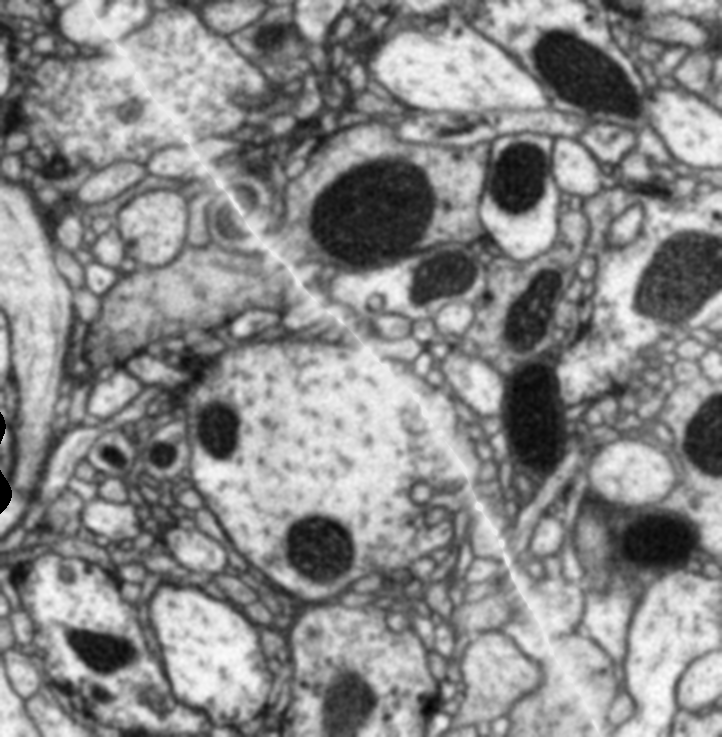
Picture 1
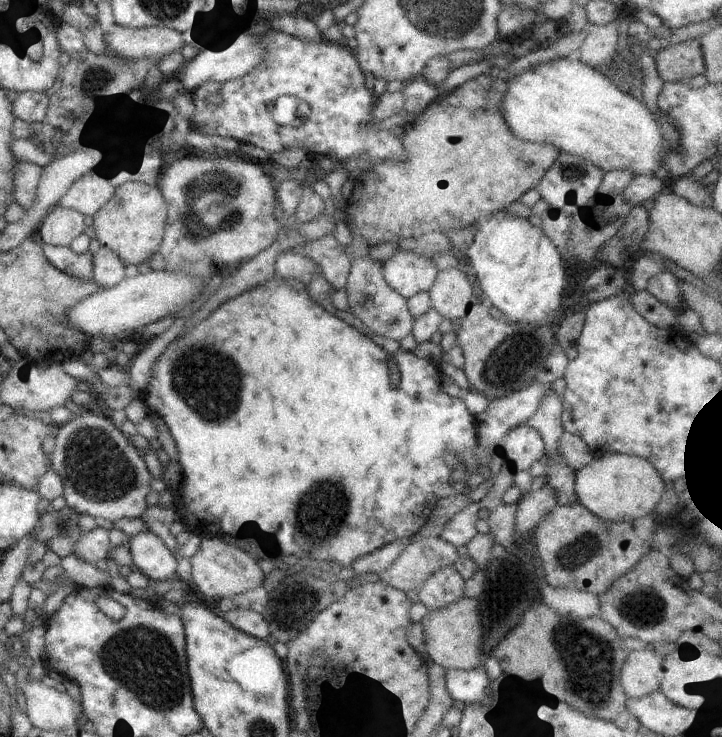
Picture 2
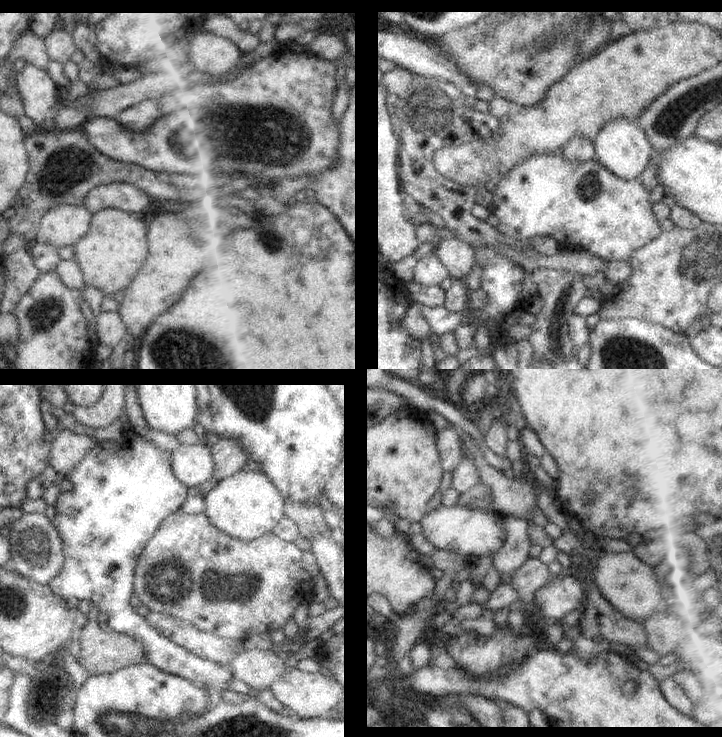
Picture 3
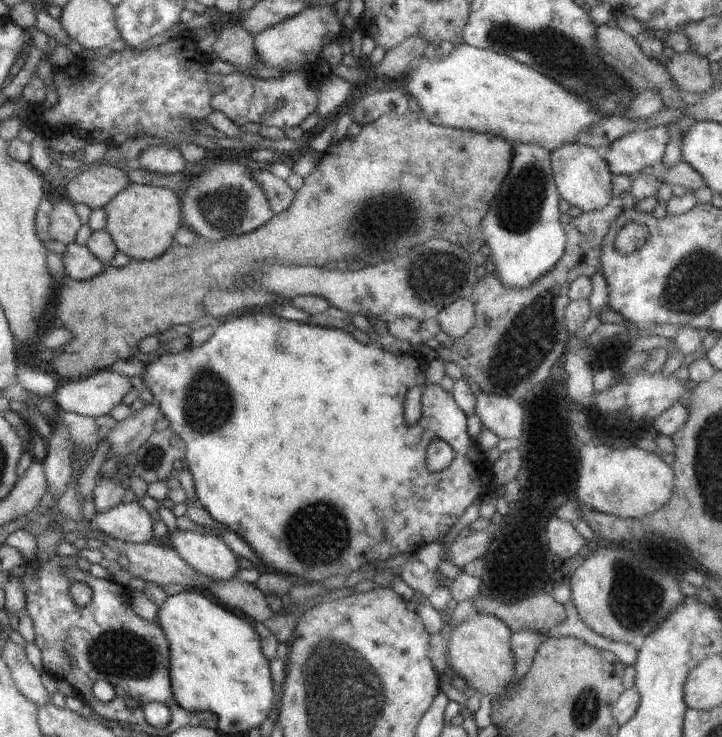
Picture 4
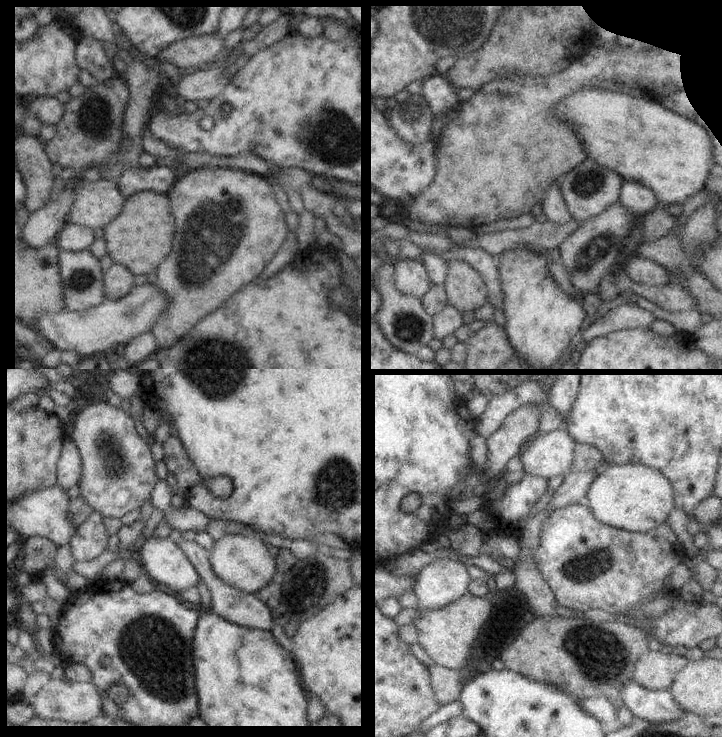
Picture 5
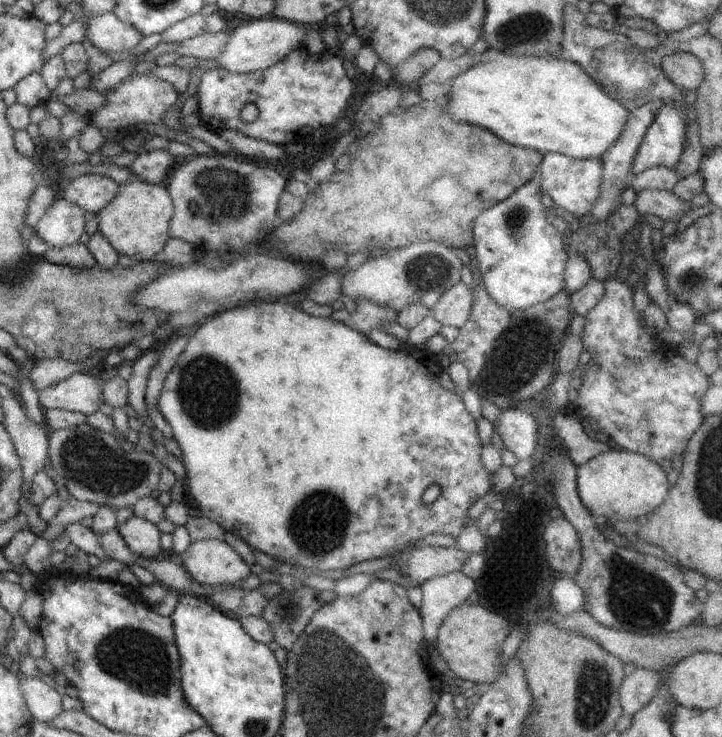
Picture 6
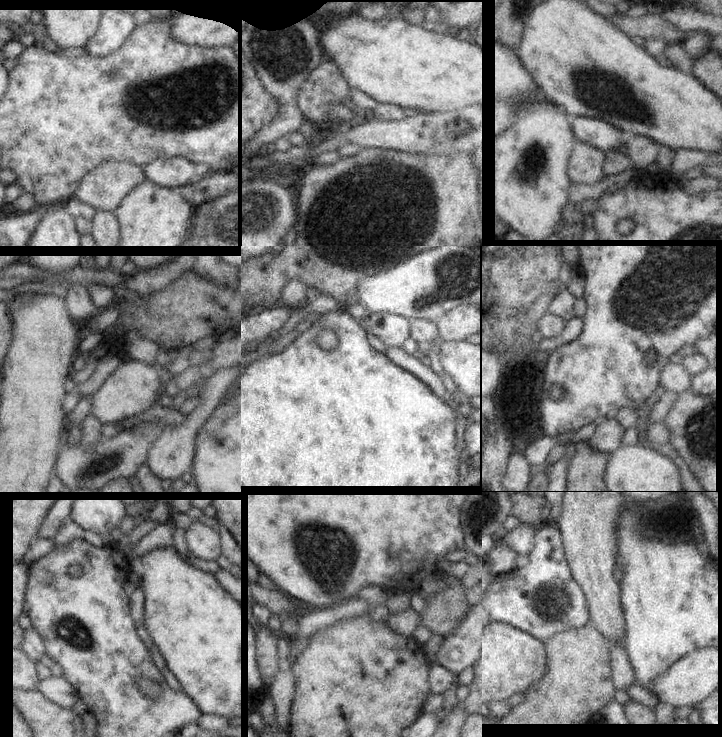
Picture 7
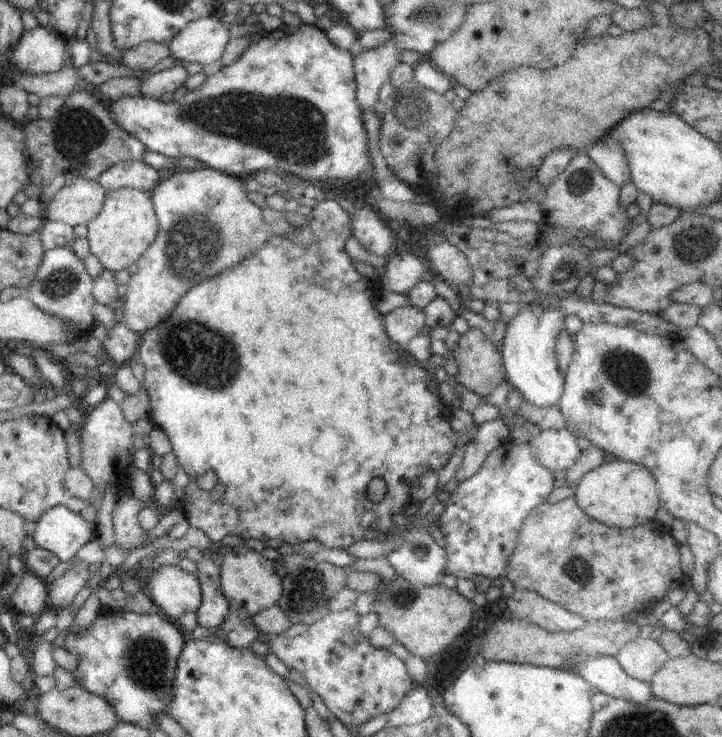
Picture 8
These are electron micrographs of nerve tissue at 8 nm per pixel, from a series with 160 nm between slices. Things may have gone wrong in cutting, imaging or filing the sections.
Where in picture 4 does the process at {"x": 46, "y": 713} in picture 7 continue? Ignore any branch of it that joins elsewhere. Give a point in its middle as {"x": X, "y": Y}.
{"x": 83, "y": 736}

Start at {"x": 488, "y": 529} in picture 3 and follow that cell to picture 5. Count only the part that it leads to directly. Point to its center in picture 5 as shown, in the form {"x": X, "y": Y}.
{"x": 42, "y": 512}

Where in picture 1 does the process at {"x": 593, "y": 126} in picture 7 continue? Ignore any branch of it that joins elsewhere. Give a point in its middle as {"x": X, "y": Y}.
{"x": 606, "y": 142}

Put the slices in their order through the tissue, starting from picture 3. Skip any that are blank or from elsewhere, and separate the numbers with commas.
3, 8, 5, 2, 6, 4, 1, 7

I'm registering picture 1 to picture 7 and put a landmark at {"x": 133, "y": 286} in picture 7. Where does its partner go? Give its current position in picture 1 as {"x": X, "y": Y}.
{"x": 137, "y": 282}

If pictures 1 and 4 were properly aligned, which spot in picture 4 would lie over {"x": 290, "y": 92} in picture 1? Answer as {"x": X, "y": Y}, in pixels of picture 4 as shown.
{"x": 294, "y": 98}

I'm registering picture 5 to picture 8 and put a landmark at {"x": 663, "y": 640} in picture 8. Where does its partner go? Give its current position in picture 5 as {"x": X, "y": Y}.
{"x": 676, "y": 646}

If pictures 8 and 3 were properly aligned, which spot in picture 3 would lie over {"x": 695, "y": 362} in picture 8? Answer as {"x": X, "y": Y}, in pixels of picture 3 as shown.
{"x": 709, "y": 367}

